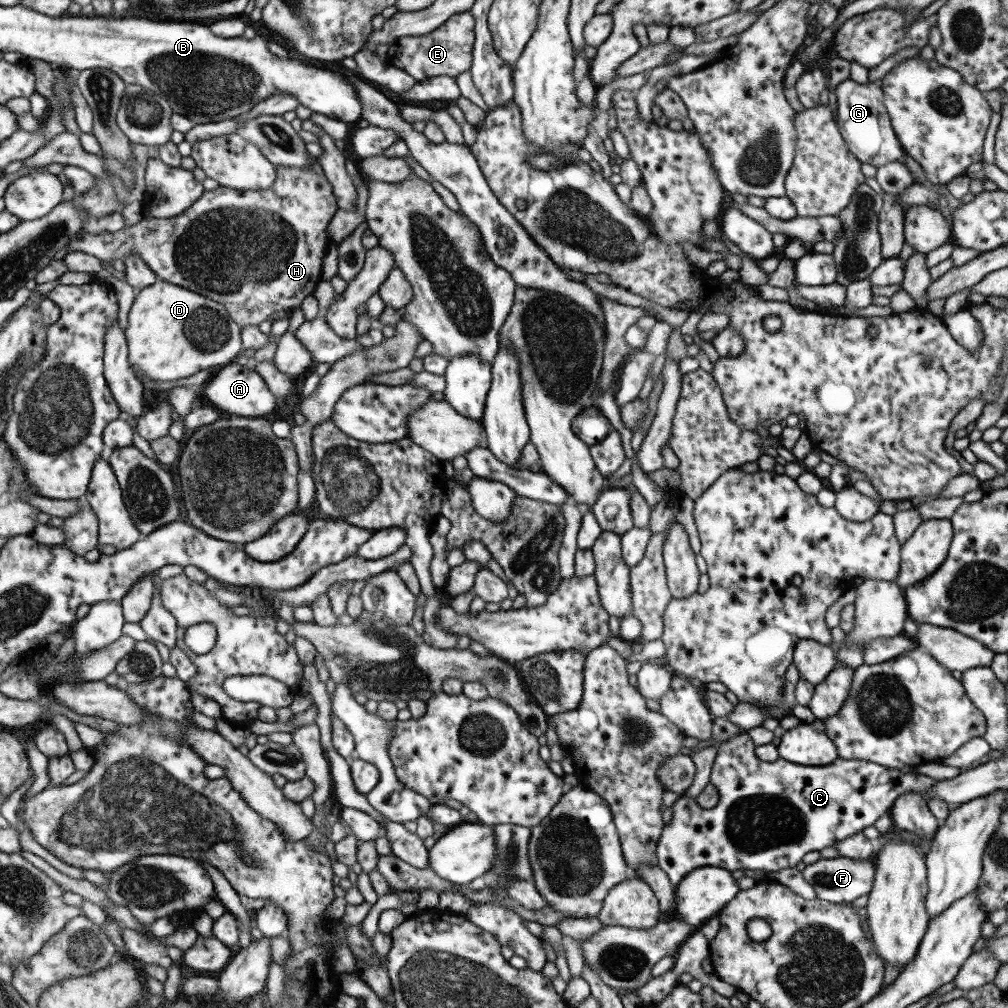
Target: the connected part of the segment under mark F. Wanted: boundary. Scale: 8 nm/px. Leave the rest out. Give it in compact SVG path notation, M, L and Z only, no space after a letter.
M837 856L834 858L819 858L813 864L805 865L801 870L801 878L813 888L815 898L830 903L845 903L854 906L854 901L867 896L873 885L875 864L870 859L859 860Z

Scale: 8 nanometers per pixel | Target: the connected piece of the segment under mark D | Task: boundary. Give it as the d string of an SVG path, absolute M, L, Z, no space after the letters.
M159 280L135 293L129 312L127 313L127 327L125 327L124 335L126 338L127 362L129 362L131 370L133 370L139 381L141 378L145 378L145 380L153 380L153 382L171 382L171 380L179 380L179 378L189 378L189 376L193 376L199 370L205 370L209 367L216 368L227 365L229 362L234 362L235 358L242 353L240 328L232 321L222 304L213 302L213 300L207 300L201 294L195 294L195 291L185 290L181 286L175 286L175 284Z

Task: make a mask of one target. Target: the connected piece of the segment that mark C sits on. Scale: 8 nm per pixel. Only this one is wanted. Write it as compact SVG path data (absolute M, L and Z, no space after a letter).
M743 731L718 744L716 747L716 755L710 769L708 782L713 784L717 790L718 801L715 803L715 806L705 810L705 808L701 808L701 806L695 802L695 799L688 797L686 792L678 795L675 802L670 806L672 809L671 819L667 824L664 824L656 844L655 858L657 859L657 866L665 872L668 880L674 886L688 872L700 866L715 866L730 871L739 869L763 870L768 873L777 872L777 870L783 870L783 868L793 868L797 862L802 861L803 856L805 856L807 852L823 850L823 848L827 848L827 846L835 847L838 842L861 833L861 830L872 826L881 814L889 812L893 801L899 794L905 791L925 792L925 790L929 790L937 780L925 775L902 772L899 769L888 769L884 766L873 764L873 762L854 761L851 759L843 760L839 757L832 763L827 763L825 766L798 765L783 760L782 758L778 758L773 762L763 762L755 756L754 744L751 742L748 733Z

